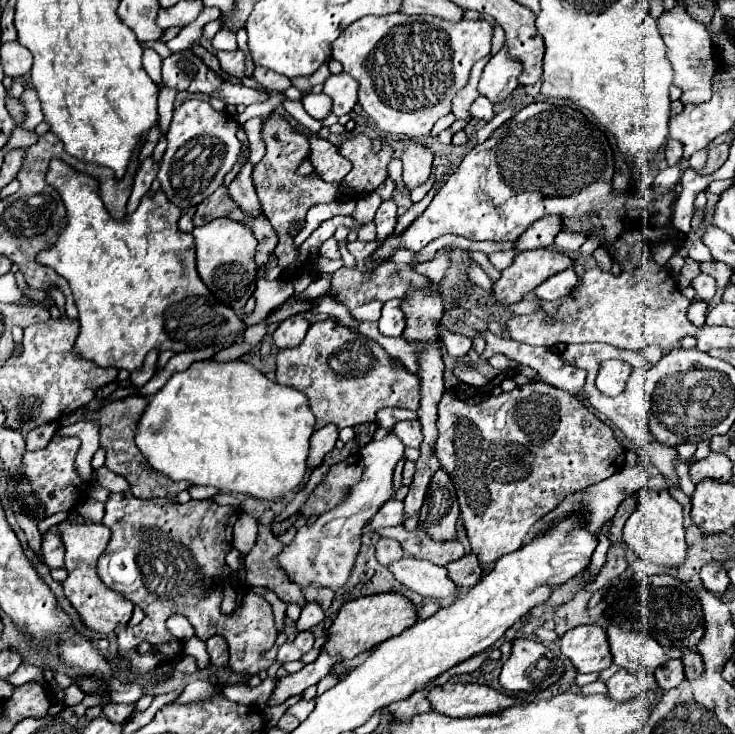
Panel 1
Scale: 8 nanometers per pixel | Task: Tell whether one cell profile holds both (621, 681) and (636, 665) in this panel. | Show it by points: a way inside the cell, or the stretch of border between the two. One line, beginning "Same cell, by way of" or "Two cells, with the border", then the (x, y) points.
Two cells, with the border (621, 669), (629, 672), (632, 676), (636, 676), (640, 686), (646, 688), (646, 692), (642, 696)

